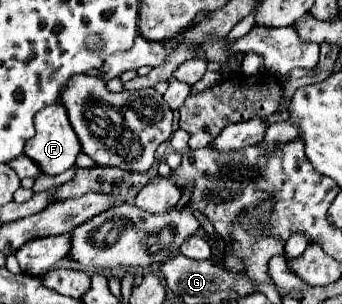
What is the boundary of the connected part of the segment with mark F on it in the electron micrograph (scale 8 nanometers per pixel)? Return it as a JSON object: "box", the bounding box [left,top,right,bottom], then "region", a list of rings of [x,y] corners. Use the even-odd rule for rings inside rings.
{"box":[23,102,81,176],"region":[[[61,102],[51,104],[51,106],[39,110],[39,114],[35,114],[35,136],[27,140],[27,146],[23,148],[23,154],[39,166],[41,174],[57,176],[57,174],[73,168],[79,152],[81,152],[79,140],[77,140],[73,128],[69,126],[69,118],[67,118],[67,112],[65,112]]]}

